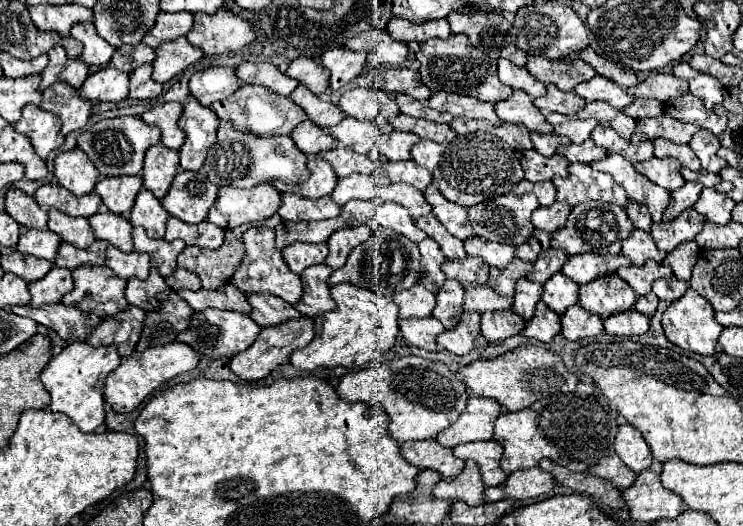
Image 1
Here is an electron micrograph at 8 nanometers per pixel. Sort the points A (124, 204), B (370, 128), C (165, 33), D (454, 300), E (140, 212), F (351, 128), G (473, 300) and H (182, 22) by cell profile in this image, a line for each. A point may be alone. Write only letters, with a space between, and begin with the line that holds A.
A
B F
C H
D
E
G

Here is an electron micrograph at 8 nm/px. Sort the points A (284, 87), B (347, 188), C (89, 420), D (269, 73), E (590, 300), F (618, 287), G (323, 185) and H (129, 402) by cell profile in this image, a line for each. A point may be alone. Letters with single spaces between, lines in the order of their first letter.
A D
B
C
E F
G
H

